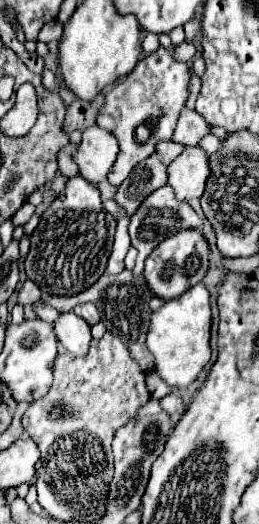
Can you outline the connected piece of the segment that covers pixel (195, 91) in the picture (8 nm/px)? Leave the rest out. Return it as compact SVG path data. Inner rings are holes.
M192 74L190 76L190 88L188 88L188 100L186 100L186 106L188 108L194 108L194 102L196 102L196 98L198 98L198 94L200 94L200 78L196 76L196 74Z

